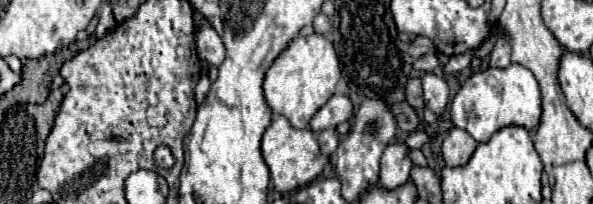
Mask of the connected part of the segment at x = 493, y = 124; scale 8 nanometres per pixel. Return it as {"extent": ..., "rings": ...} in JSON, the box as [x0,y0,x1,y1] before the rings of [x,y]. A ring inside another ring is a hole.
{"extent":[449,63,541,143],"rings":[[[517,63],[509,67],[487,67],[483,71],[471,73],[461,85],[457,95],[449,105],[449,115],[455,127],[465,129],[475,137],[477,143],[489,141],[489,137],[505,125],[521,125],[535,129],[541,119],[541,93],[533,73]]]}

